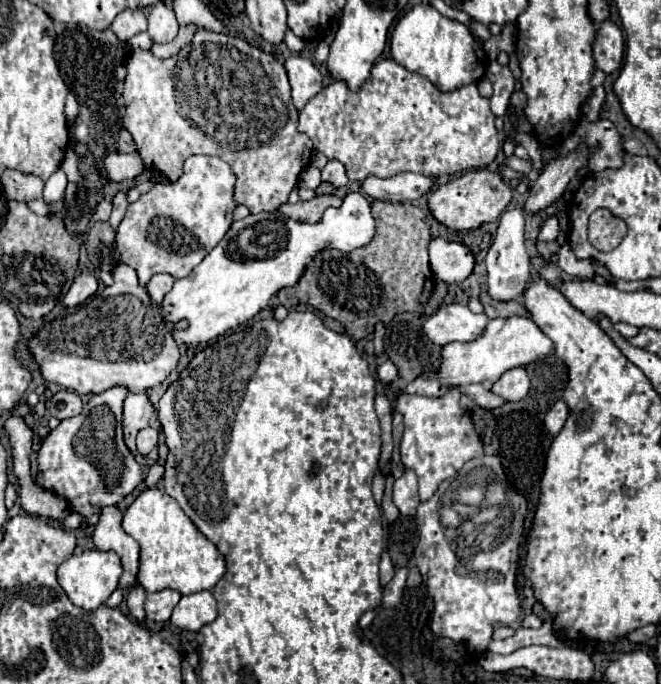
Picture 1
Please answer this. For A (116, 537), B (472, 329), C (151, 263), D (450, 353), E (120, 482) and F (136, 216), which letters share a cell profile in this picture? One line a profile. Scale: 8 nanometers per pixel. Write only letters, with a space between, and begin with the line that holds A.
A
B
C F
D
E

